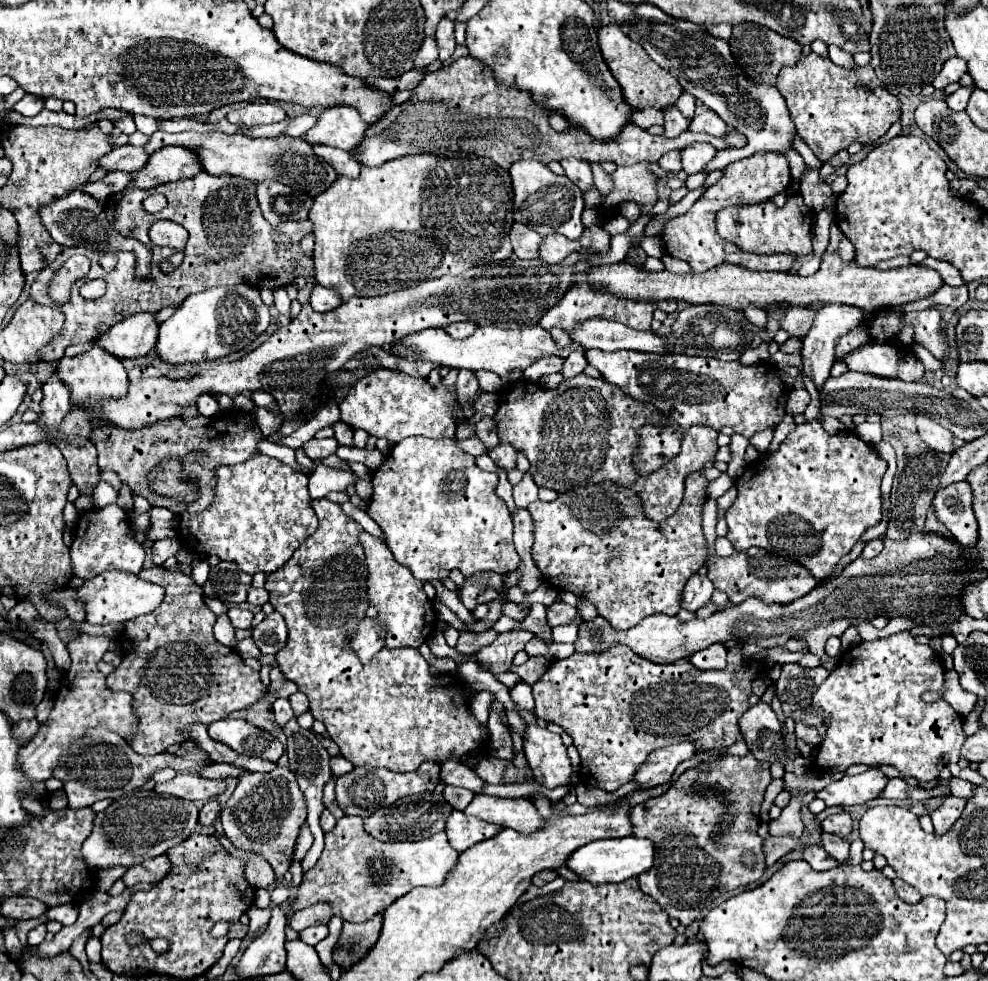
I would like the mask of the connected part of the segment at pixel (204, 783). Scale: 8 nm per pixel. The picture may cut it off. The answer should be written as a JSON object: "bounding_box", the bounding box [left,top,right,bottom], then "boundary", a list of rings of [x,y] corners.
{"bounding_box":[156,774,226,800],"boundary":[[[176,774],[174,780],[156,784],[156,792],[168,792],[176,794],[184,800],[212,800],[218,798],[226,790],[226,780],[208,780],[208,778],[196,778],[196,774]]]}

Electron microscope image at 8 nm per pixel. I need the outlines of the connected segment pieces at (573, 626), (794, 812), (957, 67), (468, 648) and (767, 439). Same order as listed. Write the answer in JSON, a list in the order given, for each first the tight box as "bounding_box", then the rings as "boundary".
[{"bounding_box":[552,612,582,642],"boundary":[[[578,612],[578,622],[570,622],[566,626],[558,626],[552,630],[552,640],[554,642],[574,642],[576,640],[576,632],[578,632],[578,624],[582,622],[582,616]]]},{"bounding_box":[768,794,814,838],"boundary":[[[804,794],[804,796],[792,796],[790,806],[782,810],[778,820],[768,822],[770,826],[770,834],[772,836],[792,836],[792,838],[800,838],[804,824],[800,820],[800,806],[808,804],[814,798],[814,794]]]},{"bounding_box":[932,56,968,90],"boundary":[[[954,56],[954,58],[950,58],[950,60],[944,62],[944,66],[942,66],[940,74],[936,76],[936,80],[932,82],[932,86],[938,88],[938,90],[942,90],[942,88],[946,88],[950,82],[958,82],[966,72],[968,72],[966,62]]]},{"bounding_box":[456,630,498,654],"boundary":[[[484,630],[484,632],[460,632],[456,650],[464,654],[474,654],[484,646],[488,646],[494,642],[494,638],[498,636],[496,630]]]},{"bounding_box":[750,430,772,452],"boundary":[[[762,430],[762,432],[756,432],[752,438],[750,438],[750,444],[758,450],[758,452],[766,452],[768,446],[772,442],[772,430]]]}]

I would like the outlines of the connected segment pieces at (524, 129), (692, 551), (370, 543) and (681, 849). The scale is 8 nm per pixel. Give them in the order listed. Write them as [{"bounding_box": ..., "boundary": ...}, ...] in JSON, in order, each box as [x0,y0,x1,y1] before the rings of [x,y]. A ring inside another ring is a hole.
[{"bounding_box":[352,56,728,170],"boundary":[[[464,56],[438,72],[430,72],[424,82],[414,88],[414,96],[408,102],[394,106],[376,124],[368,126],[364,140],[352,150],[352,156],[360,164],[372,168],[406,154],[432,152],[438,156],[448,156],[450,152],[458,150],[486,156],[504,170],[522,158],[534,158],[542,164],[550,164],[552,160],[562,160],[568,156],[588,162],[616,162],[618,166],[632,166],[638,162],[658,162],[662,154],[670,150],[682,150],[692,142],[708,142],[716,150],[728,148],[724,138],[694,134],[690,130],[682,132],[674,140],[650,136],[634,122],[624,126],[618,138],[606,142],[592,138],[584,128],[572,124],[568,130],[556,132],[548,124],[548,110],[536,104],[530,92],[496,84],[496,78],[488,66],[476,62],[472,56]]]},{"bounding_box":[528,472,708,630],"boundary":[[[698,472],[686,478],[684,498],[676,514],[662,522],[646,520],[640,510],[640,498],[636,498],[632,490],[624,490],[612,482],[566,492],[554,502],[536,500],[528,506],[536,534],[532,546],[534,564],[540,568],[548,586],[558,592],[568,590],[578,598],[586,598],[616,630],[628,630],[652,614],[674,616],[680,610],[680,590],[684,588],[684,582],[688,582],[688,578],[706,562],[706,540],[702,534],[702,506],[706,500],[708,480]]]},{"bounding_box":[360,532,436,648],"boundary":[[[368,532],[360,534],[360,542],[366,552],[366,562],[368,562],[368,596],[370,596],[370,606],[378,606],[380,614],[378,620],[384,622],[386,626],[386,648],[418,648],[426,638],[436,630],[436,614],[432,608],[430,598],[426,596],[422,582],[412,576],[408,568],[398,564],[392,558],[392,552],[388,550],[386,544],[382,544],[378,538],[370,536]]]},{"bounding_box":[630,754,772,924],"boundary":[[[752,754],[740,756],[724,756],[712,768],[690,768],[686,770],[678,782],[662,796],[650,798],[644,804],[632,808],[630,824],[634,826],[632,836],[650,838],[654,842],[654,866],[640,874],[640,888],[656,898],[656,902],[668,912],[668,916],[678,918],[680,924],[692,924],[698,914],[710,904],[714,898],[730,892],[738,886],[746,886],[762,878],[766,864],[762,856],[762,838],[756,834],[760,824],[760,804],[764,800],[766,786],[772,782],[770,764],[752,758]],[[752,852],[756,856],[754,868],[746,868],[742,864],[742,854]]]}]

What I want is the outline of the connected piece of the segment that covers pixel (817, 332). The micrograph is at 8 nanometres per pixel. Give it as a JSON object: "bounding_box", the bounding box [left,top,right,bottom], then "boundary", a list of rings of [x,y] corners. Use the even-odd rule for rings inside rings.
{"bounding_box":[800,304,864,390],"boundary":[[[826,304],[824,308],[820,308],[816,312],[814,326],[806,334],[806,338],[802,340],[804,346],[802,346],[802,352],[800,354],[802,354],[802,372],[814,382],[814,386],[818,390],[822,390],[824,382],[830,378],[832,364],[836,362],[834,346],[836,346],[838,338],[844,336],[844,334],[848,334],[850,330],[854,330],[862,320],[864,320],[864,312],[862,310],[856,310],[854,306],[844,306],[844,304]]]}

